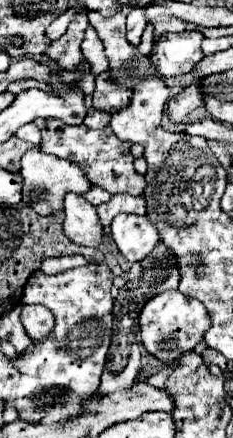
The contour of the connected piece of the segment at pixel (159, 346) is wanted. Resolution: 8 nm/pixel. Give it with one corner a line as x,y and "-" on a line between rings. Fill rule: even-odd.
169,289
159,293
157,297
149,299
139,315
139,329
141,329
141,343
145,345
147,353
161,357
159,353
175,353
185,355
187,351
193,351
201,341
205,331
211,327
209,313
205,305
197,299
191,299
183,295
177,289

